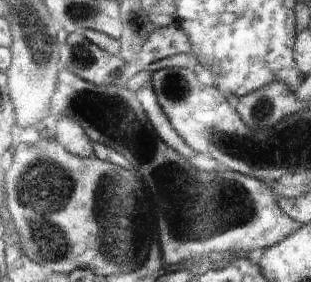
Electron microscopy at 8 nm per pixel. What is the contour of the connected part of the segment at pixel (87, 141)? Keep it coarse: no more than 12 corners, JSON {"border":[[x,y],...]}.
{"border":[[59,118],[54,138],[83,158],[92,140],[72,118]]}

